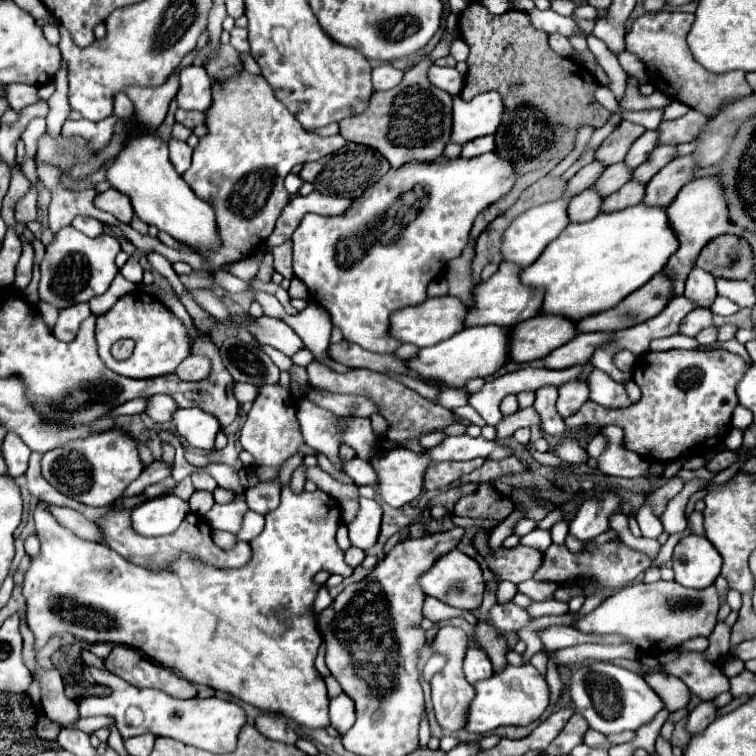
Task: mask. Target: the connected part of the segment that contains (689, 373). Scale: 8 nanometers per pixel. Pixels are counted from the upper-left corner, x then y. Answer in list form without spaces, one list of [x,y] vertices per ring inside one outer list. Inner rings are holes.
[[[669,350],[669,352],[645,352],[635,360],[633,380],[641,388],[641,400],[623,410],[607,410],[595,402],[585,402],[565,424],[567,428],[579,428],[587,424],[617,424],[625,430],[625,448],[637,452],[645,460],[673,462],[687,456],[705,456],[729,430],[731,414],[737,406],[735,386],[747,372],[747,362],[727,350]]]

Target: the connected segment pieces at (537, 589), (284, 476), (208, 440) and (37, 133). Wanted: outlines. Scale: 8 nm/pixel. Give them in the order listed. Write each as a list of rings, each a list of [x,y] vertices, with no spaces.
[[[525,580],[517,586],[517,590],[521,594],[527,594],[531,600],[549,600],[551,594],[557,590],[559,586],[553,582],[535,582],[535,580]]]
[[[295,454],[295,456],[291,456],[287,462],[284,462],[279,473],[282,486],[285,486],[285,484],[291,480],[291,475],[294,470],[299,467],[299,464],[303,464],[303,456],[301,456],[301,454]]]
[[[179,408],[173,412],[171,424],[175,428],[175,434],[185,438],[189,446],[201,450],[215,448],[215,436],[219,432],[219,422],[215,420],[215,416],[199,408]]]
[[[44,118],[33,119],[23,132],[21,140],[25,144],[27,156],[34,157],[37,150],[38,140],[46,132],[46,121]]]

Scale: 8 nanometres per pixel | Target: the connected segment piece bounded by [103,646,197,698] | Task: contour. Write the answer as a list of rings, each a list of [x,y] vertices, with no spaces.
[[[113,646],[109,656],[103,658],[103,664],[108,671],[135,688],[157,688],[175,698],[191,698],[197,694],[195,686],[175,670],[147,660],[129,646]]]

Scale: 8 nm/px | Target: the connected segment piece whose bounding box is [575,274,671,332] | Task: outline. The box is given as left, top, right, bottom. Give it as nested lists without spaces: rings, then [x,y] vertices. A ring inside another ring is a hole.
[[[665,274],[653,276],[643,288],[619,302],[619,306],[579,320],[579,332],[619,332],[657,316],[671,300],[671,284]]]

